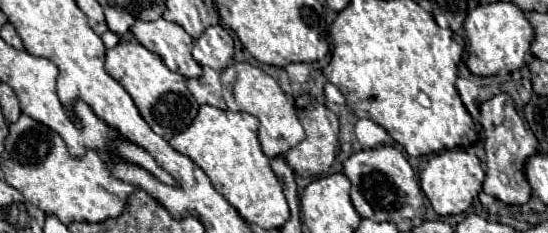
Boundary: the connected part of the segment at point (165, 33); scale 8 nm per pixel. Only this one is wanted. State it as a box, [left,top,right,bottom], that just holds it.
[131,18,201,78]

